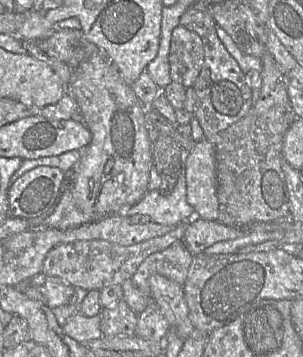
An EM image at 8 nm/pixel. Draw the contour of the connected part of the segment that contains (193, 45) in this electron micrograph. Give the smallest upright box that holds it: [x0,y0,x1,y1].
[169,25,204,89]

